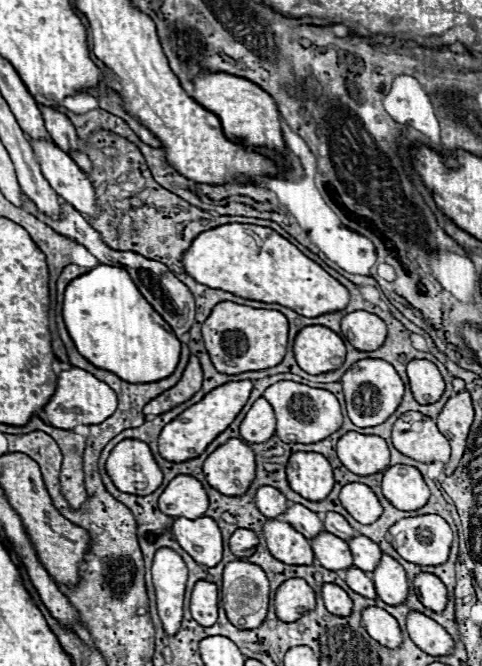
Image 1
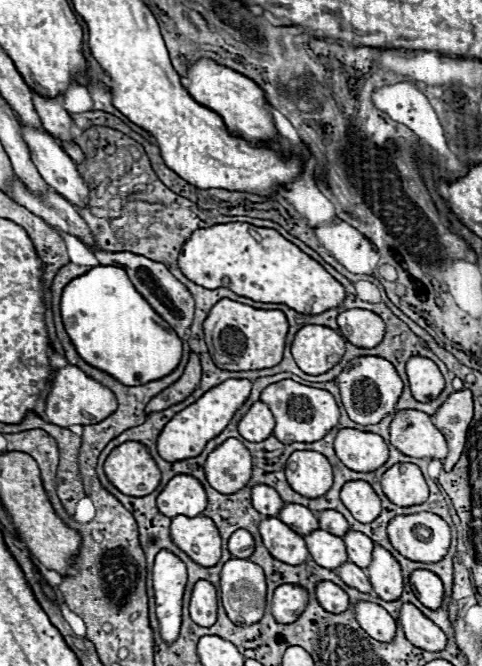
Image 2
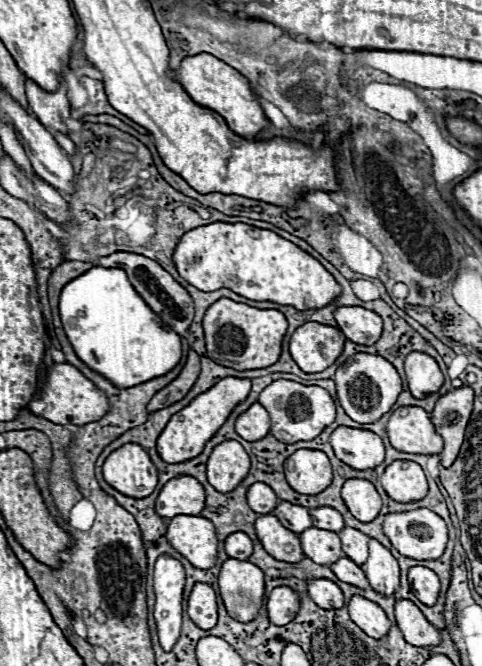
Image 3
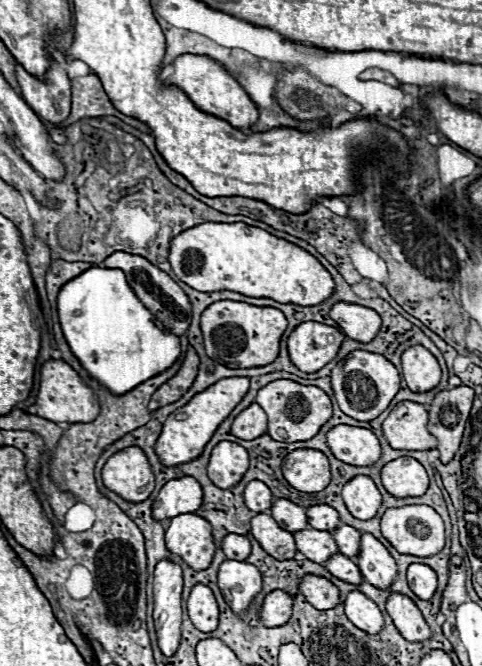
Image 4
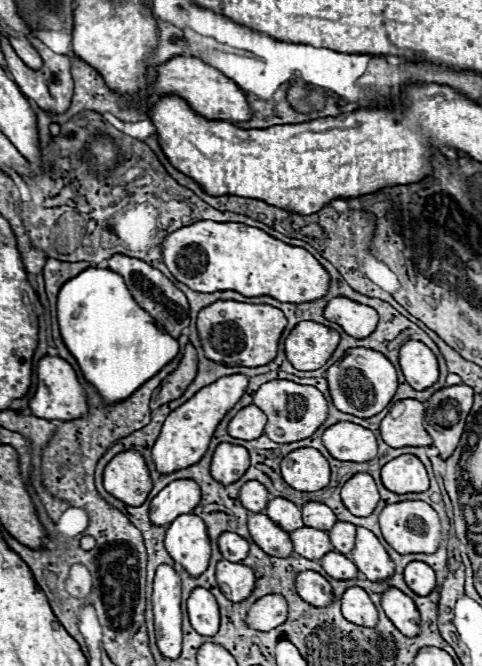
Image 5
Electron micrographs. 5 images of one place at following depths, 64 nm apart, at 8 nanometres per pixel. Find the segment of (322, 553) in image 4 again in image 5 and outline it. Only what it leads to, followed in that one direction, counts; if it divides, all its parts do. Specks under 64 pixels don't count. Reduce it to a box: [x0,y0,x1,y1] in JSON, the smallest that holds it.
[290,526,334,560]

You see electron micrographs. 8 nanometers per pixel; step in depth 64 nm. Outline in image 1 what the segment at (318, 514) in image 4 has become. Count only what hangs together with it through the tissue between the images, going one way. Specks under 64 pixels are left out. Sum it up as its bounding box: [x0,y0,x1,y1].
[324,512,356,540]

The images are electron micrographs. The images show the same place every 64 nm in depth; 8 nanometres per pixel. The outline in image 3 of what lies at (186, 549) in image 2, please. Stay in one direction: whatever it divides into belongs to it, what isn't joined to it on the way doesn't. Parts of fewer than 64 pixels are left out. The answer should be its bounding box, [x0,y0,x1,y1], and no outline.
[168,516,218,568]

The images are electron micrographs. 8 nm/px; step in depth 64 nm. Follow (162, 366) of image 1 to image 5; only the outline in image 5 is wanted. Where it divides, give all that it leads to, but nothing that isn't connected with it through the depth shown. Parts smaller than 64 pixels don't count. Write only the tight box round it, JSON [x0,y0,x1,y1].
[56,268,178,406]

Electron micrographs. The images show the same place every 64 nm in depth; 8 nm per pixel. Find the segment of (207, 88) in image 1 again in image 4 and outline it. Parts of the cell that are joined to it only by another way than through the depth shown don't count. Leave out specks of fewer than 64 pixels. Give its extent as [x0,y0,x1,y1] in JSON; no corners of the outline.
[164,54,258,130]

